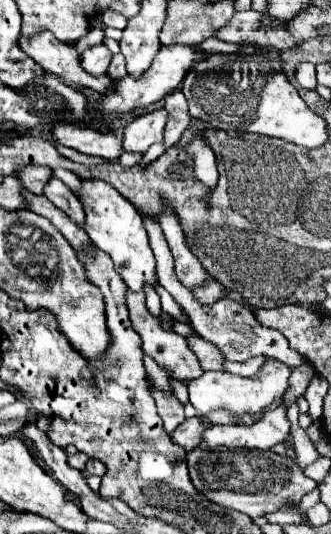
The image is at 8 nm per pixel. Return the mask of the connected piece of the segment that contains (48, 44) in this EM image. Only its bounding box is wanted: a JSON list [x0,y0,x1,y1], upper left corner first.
[19,31,113,93]

